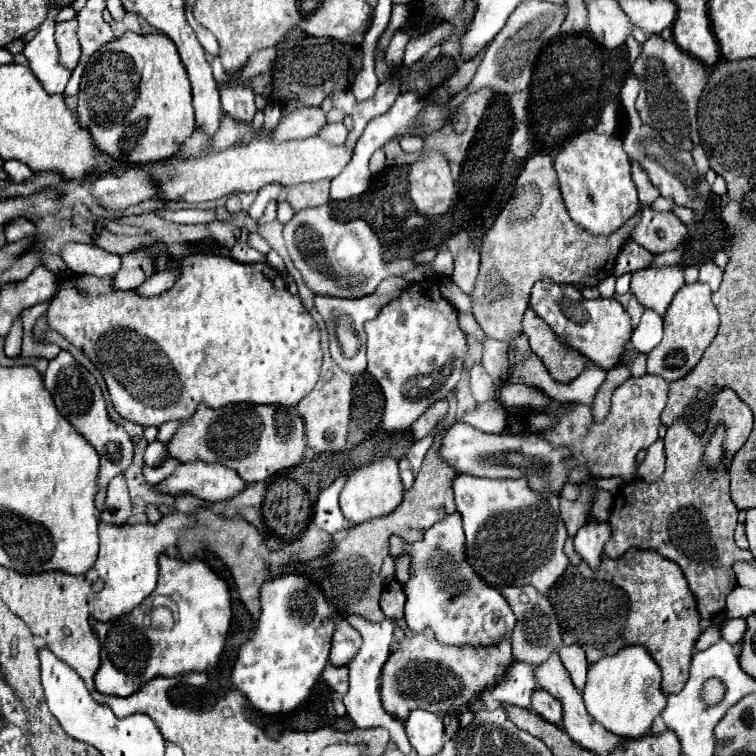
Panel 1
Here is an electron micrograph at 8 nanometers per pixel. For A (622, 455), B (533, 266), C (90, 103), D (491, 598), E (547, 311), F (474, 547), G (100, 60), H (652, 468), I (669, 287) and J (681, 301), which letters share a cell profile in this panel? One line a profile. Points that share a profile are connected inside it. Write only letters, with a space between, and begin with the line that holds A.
A
B
C G
D
E
F
H
I
J

